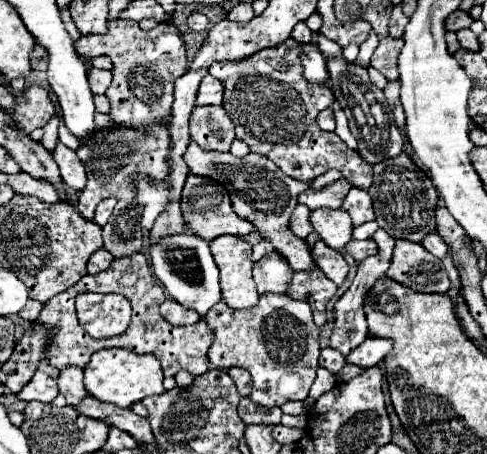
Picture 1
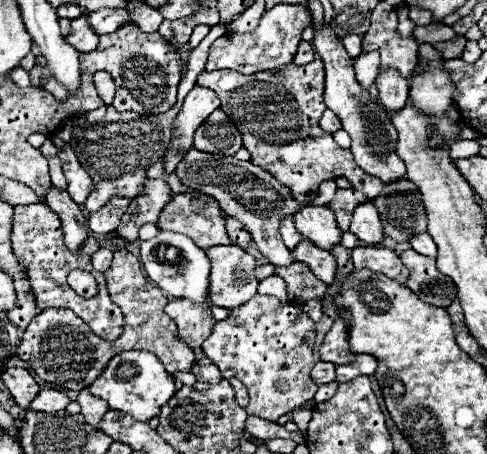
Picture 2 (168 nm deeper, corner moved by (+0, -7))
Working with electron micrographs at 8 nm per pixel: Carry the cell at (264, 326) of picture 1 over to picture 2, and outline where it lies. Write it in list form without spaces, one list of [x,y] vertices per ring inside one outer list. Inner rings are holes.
[[[256,294],[230,316],[216,322],[212,334],[202,344],[204,354],[220,368],[222,378],[238,378],[250,392],[246,412],[270,422],[312,400],[318,386],[310,380],[314,366],[312,344],[316,340],[314,322],[292,304],[282,304],[274,296]]]

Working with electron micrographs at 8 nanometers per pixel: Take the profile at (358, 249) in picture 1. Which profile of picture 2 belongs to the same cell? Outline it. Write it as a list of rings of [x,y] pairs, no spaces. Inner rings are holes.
[[[356,246],[352,250],[352,260],[356,268],[370,268],[374,272],[382,272],[398,284],[406,286],[408,268],[402,264],[400,256],[384,246]]]

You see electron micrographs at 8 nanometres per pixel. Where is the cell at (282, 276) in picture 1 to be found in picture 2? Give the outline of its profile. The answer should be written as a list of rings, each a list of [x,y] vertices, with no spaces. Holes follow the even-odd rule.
[[[276,274],[268,276],[266,280],[260,282],[258,286],[258,294],[268,294],[268,296],[276,296],[280,302],[288,302],[288,292],[286,292],[286,282],[282,278],[276,278]]]

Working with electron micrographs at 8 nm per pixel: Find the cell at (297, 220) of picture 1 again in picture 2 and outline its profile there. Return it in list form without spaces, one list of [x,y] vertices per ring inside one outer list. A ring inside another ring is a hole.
[[[286,216],[284,220],[282,220],[282,226],[280,226],[280,232],[282,232],[282,240],[284,240],[284,244],[292,250],[292,248],[296,248],[296,244],[302,240],[302,236],[296,232],[296,228],[294,228],[294,220],[292,220],[292,216]]]

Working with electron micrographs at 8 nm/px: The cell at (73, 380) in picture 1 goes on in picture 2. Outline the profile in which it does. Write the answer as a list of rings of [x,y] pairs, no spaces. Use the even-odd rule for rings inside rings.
[[[84,388],[78,396],[78,404],[82,406],[82,416],[84,420],[94,426],[94,428],[100,428],[100,420],[104,418],[104,412],[108,412],[110,408],[104,404],[104,400],[96,398],[90,394],[88,388]]]

